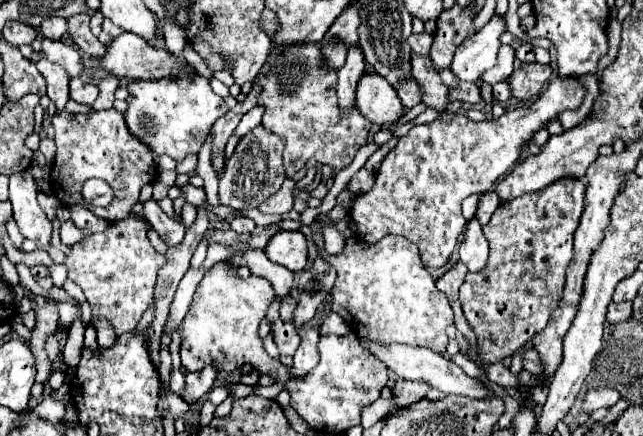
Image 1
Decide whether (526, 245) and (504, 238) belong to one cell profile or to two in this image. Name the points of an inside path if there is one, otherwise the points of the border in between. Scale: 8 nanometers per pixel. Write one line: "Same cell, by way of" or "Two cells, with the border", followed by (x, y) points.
Same cell, by way of (518, 237)

